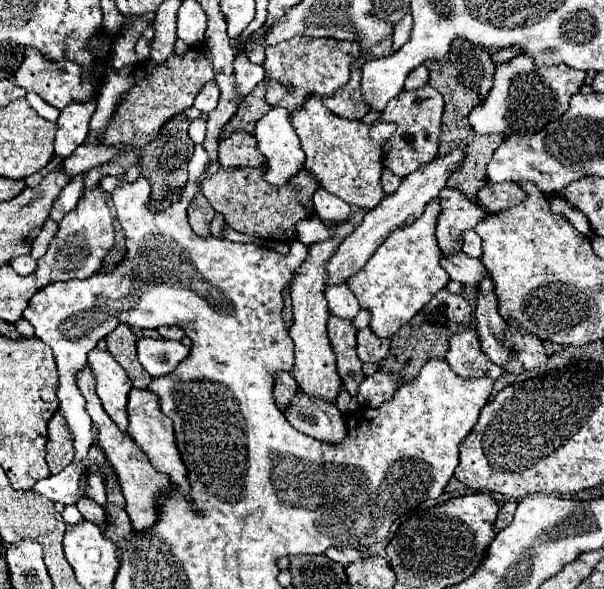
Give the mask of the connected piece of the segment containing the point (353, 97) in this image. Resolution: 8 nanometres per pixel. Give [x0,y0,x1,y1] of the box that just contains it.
[323,53,369,119]

